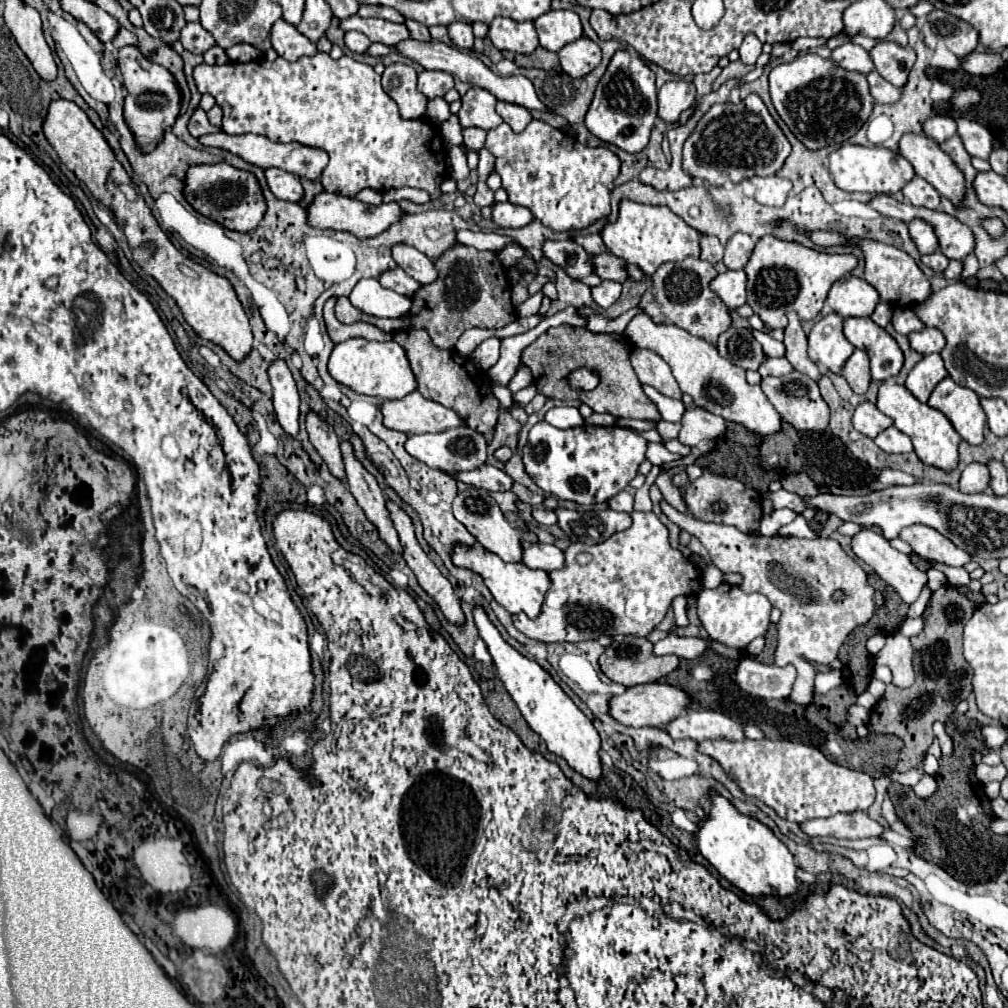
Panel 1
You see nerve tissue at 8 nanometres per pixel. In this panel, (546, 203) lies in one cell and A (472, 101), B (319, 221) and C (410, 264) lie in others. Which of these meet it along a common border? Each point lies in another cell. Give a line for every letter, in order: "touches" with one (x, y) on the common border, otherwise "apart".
A: touches (495, 126)
B: apart
C: apart

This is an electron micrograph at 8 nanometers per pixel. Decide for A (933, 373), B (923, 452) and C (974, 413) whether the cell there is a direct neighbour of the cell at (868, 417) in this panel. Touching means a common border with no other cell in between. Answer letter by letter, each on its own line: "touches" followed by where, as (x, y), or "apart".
A: apart
B: touches (884, 413)
C: apart

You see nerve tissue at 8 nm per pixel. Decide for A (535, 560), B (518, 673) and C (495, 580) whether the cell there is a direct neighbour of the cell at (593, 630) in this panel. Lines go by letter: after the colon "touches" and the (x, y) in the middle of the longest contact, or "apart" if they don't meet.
A: touches (563, 564)
B: apart
C: touches (542, 603)

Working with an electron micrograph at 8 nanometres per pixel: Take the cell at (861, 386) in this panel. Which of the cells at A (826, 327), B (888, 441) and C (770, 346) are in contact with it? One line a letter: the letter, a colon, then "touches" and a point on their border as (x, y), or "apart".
A: touches (846, 360)
B: apart
C: apart

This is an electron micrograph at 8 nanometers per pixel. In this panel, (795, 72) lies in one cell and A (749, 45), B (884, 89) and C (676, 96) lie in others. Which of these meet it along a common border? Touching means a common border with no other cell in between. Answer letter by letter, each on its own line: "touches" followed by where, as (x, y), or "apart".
A: apart
B: touches (869, 90)
C: apart

